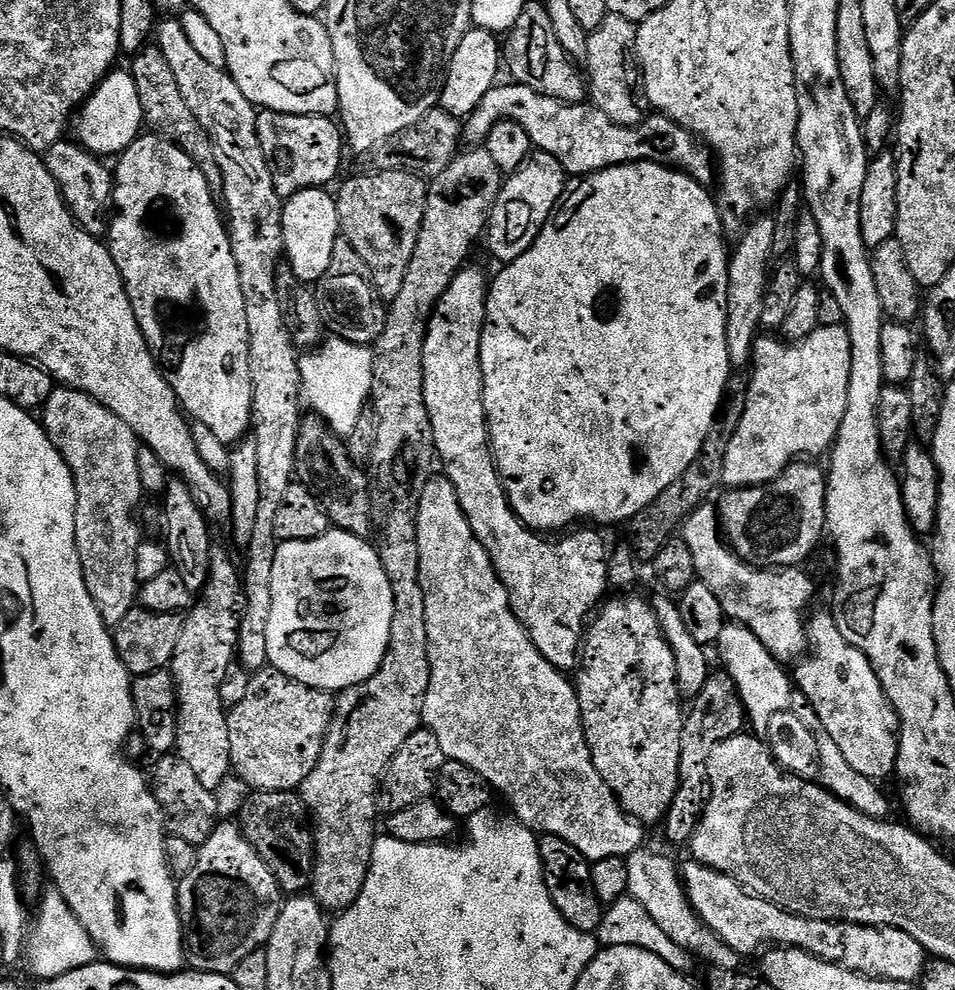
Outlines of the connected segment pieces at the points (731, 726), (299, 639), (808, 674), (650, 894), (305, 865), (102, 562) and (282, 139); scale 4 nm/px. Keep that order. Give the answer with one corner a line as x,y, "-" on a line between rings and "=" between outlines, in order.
713,671
702,690
691,701
692,709
687,709
682,726
682,742
678,758
678,786
674,790
674,802
664,815
662,829
664,836
672,844
687,845
704,817
704,807
708,804
708,759
714,754
714,746
726,742
726,738
741,735
746,728
744,704
734,681
727,671
=
329,530
322,538
314,538
306,542
283,542
277,547
274,558
274,578
270,578
270,618
266,626
266,650
268,664
277,668
282,674
294,678
311,688
321,688
324,692
339,694
346,688
353,688
366,682
382,666
386,658
386,650
392,637
394,622
394,594
390,590
390,582
386,578
386,570
380,561
380,553
375,547
367,544
364,536
355,536
353,532
=
831,611
820,612
813,620
811,617
806,627
808,651
795,665
797,688
812,705
826,734
834,738
838,750
842,750
842,758
850,762
852,769
866,778
884,782
896,771
900,719
882,690
882,682
878,682
878,674
874,674
866,654
842,638
842,630
838,630
=
640,847
633,850
626,859
630,870
630,882
628,883
630,895
650,912
650,916
654,918
659,929
670,938
672,943
677,943
678,946
695,954
701,961
702,959
709,960
707,963
712,966
732,966
737,963
736,952
730,950
730,946
726,946
726,942
722,942
722,938
718,938
718,934
714,934
714,930
707,928
700,920
700,915
692,909
692,903
689,902
688,896
684,893
684,881
678,864
676,868
675,862
670,857
663,856
660,852
651,852
648,848
=
253,791
240,804
238,823
242,834
258,850
262,862
270,866
270,874
278,882
281,893
304,894
312,883
314,863
314,832
310,827
310,813
295,791
=
53,387
42,409
42,423
76,483
74,530
86,590
102,622
115,626
138,604
134,554
142,543
140,524
136,521
136,507
140,496
145,495
138,474
137,454
141,445
134,430
118,414
73,388
=
261,111
256,118
258,142
268,163
274,182
274,190
281,198
298,194
307,188
324,188
340,172
340,159
346,152
346,140
342,128
335,119
327,116
307,116
306,114
286,114
285,112

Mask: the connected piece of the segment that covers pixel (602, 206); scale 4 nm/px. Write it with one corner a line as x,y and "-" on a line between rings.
643,160
641,164
623,164
607,168
601,172
592,172
589,176
578,176
569,179
564,186
564,193
557,204
552,217
546,222
546,226
538,234
536,241
518,258
513,264
503,265
497,274
496,280
491,281
488,290
488,303
486,304
486,314
484,315
484,329
482,330
482,346
480,347
480,361
482,362
482,374
484,375
484,409
488,419
488,442
492,446
492,461
496,463
496,473
500,475
500,481
504,487
504,492
508,496
508,505
514,510
514,514
528,528
541,534
556,534
561,530
571,529
581,522
591,522
593,525
600,524
620,524
631,521
632,517
637,516
702,450
706,442
706,434
710,434
710,426
714,426
716,417
720,415
720,403
724,397
724,387
728,377
733,375
734,369
730,362
730,350
726,348
726,318
728,317
728,262
730,259
729,245
724,245
724,232
726,225
720,219
720,210
717,201
714,199
707,187
694,178
676,171
675,168
667,168
661,164
651,164

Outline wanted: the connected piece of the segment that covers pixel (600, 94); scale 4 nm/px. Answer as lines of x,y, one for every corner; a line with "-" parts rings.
609,14
606,22
602,22
602,26
588,37
586,61
591,103
602,110
606,118
631,128
641,124
650,112
648,97
642,87
640,61
636,58
636,30
637,25
633,21

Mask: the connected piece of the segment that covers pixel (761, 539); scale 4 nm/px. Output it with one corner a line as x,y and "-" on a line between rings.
794,462
780,476
768,484
756,488
734,488
719,497
718,515
720,527
728,546
734,549
748,564
771,566
773,569
794,568
803,565
803,560
816,548
816,543
826,536
826,494
828,481
823,467
815,468
812,462

